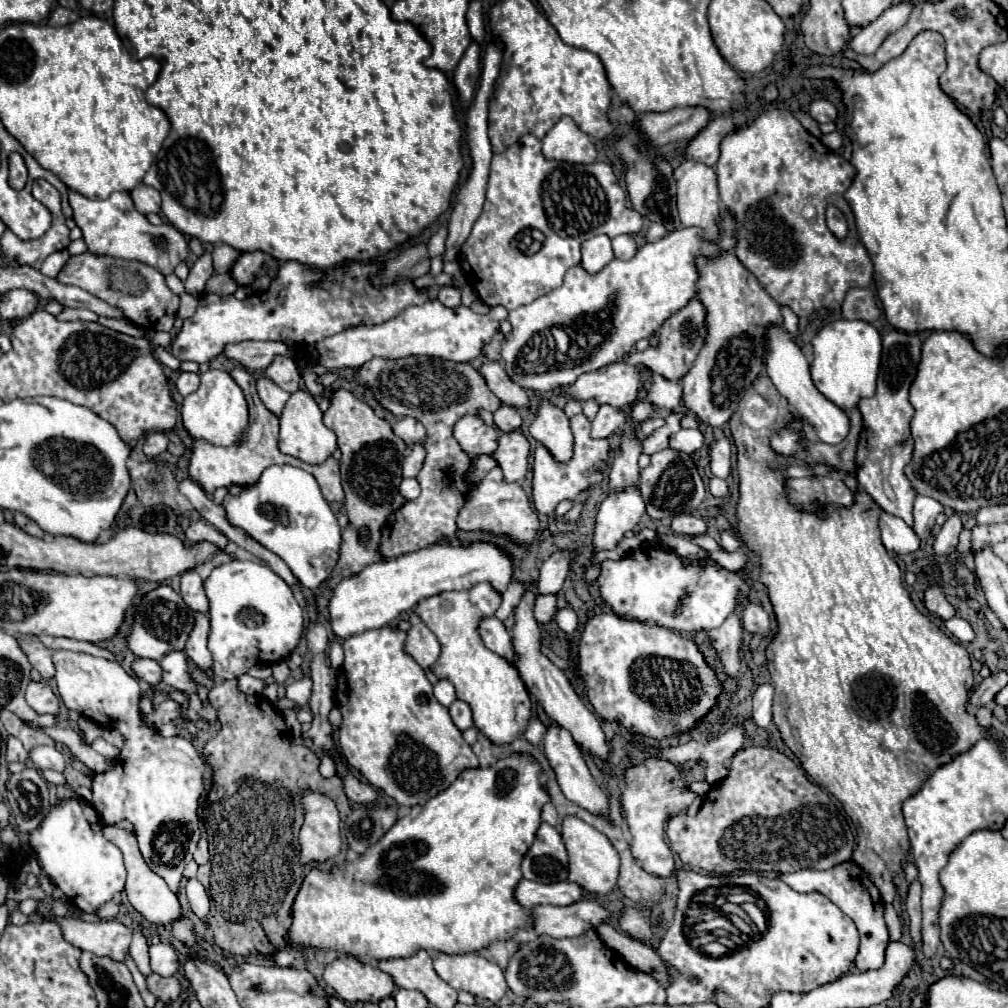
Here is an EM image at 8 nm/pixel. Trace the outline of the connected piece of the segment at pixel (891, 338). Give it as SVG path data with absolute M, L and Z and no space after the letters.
M891 330L883 336L883 356L877 380L877 392L871 398L859 402L859 412L863 414L863 432L857 446L857 482L875 504L885 512L903 518L913 528L913 500L917 492L905 476L905 464L913 456L913 436L909 430L909 420L913 418L913 406L909 402L909 386L915 380L917 364L921 360L921 338L901 330Z

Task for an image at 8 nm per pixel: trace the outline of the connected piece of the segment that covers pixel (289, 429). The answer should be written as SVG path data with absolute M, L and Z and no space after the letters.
M297 390L287 400L281 416L281 430L279 430L279 450L293 458L299 458L307 464L321 464L327 456L331 456L337 448L337 436L323 424L323 412L315 398L307 390Z

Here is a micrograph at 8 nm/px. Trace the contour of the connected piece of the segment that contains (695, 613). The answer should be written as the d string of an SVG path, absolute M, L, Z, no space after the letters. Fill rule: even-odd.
M651 546L651 556L647 550L635 550L635 554L621 560L603 560L595 582L599 598L609 604L615 614L679 632L705 632L721 626L725 618L739 608L739 596L747 598L751 590L737 572L711 562L711 558L683 562L673 550L659 546ZM701 562L709 566L701 566ZM679 606L681 614L675 614Z

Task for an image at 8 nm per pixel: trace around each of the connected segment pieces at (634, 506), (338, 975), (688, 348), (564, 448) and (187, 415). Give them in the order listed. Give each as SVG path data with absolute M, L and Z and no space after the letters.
M637 486L609 494L597 514L593 550L615 548L625 532L635 530L639 518L645 514L645 500Z
M341 956L331 962L323 972L323 980L345 1002L381 1002L395 990L389 974L353 956Z
M693 298L693 300L689 300L689 304L685 308L681 308L679 312L675 312L659 328L659 332L657 332L659 346L655 346L655 348L649 346L643 352L629 354L627 362L633 364L633 366L643 362L647 368L651 368L653 372L665 376L667 380L681 380L689 372L691 364L695 362L701 346L705 344L705 334L707 334L707 328L705 328L705 308L703 308L703 304L697 298Z
M541 400L535 420L529 426L529 432L535 440L545 444L557 462L569 462L573 456L573 434L569 428L569 418L565 412L551 404L549 400Z
M207 370L201 374L201 386L185 396L183 424L193 438L203 438L215 446L231 446L239 440L241 430L247 426L247 402L239 384L225 370Z

